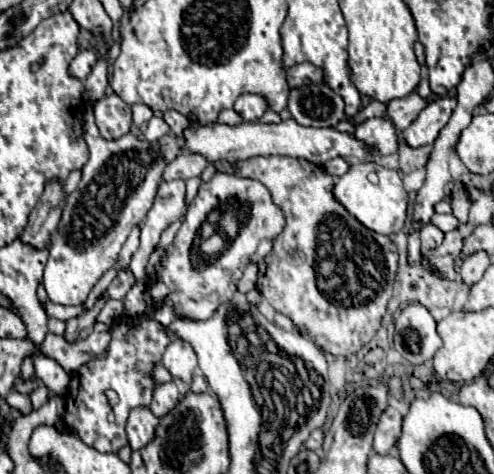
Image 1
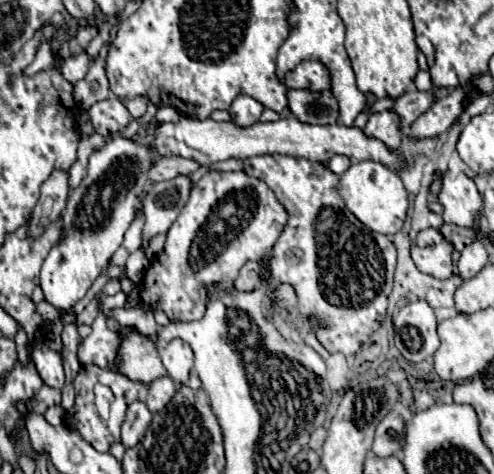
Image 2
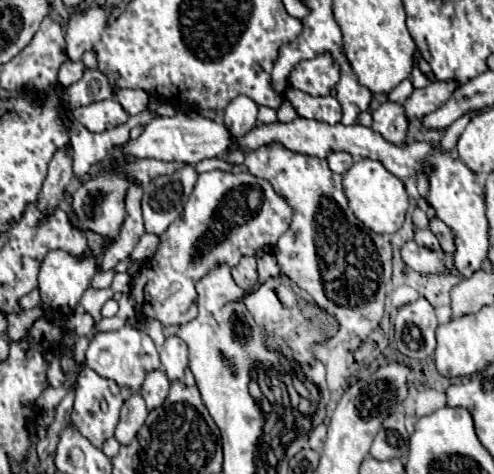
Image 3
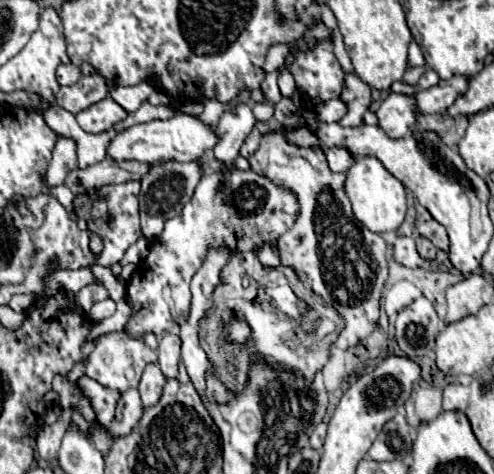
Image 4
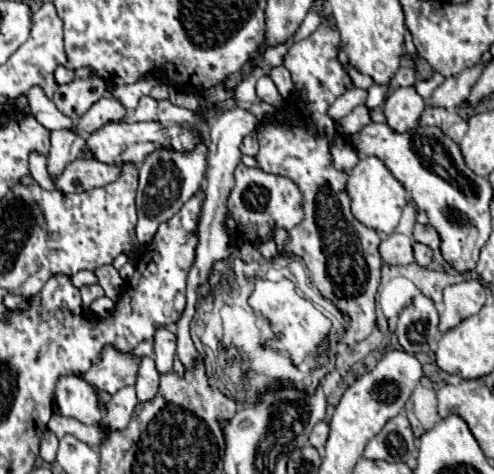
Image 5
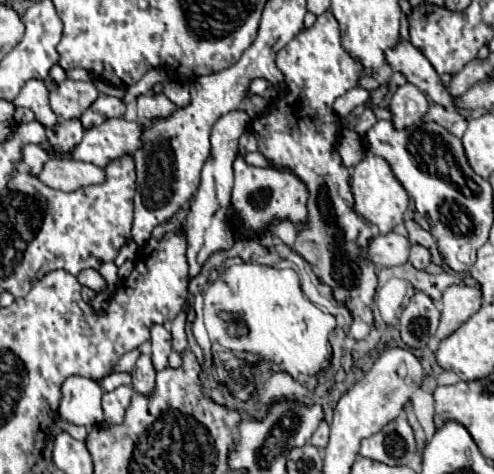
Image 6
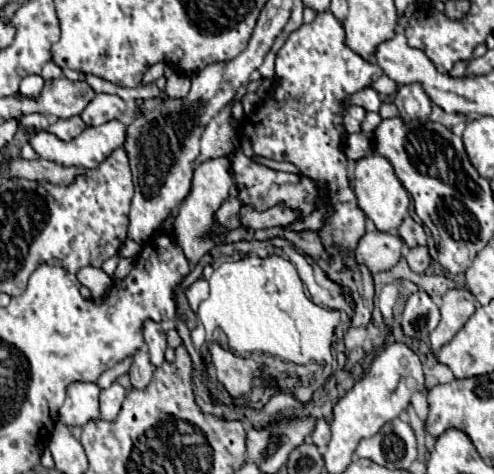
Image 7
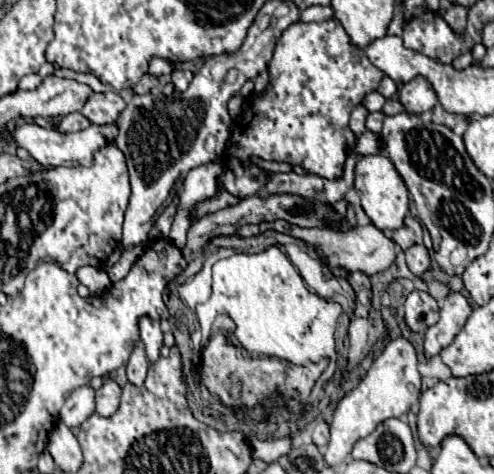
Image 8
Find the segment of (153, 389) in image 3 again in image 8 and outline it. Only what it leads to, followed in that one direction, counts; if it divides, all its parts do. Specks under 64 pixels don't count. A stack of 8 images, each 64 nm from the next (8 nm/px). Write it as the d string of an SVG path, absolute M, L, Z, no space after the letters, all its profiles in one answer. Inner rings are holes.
M138 342L130 354L130 360L126 364L126 372L128 372L128 380L132 384L142 384L144 376L148 372L148 358L144 356L144 346Z

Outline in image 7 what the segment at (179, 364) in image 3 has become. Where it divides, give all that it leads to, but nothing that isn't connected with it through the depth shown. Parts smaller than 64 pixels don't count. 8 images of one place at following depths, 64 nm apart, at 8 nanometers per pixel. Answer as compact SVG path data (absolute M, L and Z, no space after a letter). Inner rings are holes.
M154 320L144 322L144 342L148 346L150 362L154 366L162 364L164 362L164 350L166 350L166 334L158 322L154 322Z

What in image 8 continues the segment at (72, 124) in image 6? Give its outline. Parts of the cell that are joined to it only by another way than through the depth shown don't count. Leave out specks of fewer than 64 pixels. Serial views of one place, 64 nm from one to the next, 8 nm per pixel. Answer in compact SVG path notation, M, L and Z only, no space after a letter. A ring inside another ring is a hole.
M72 112L72 114L62 116L62 122L60 122L58 130L60 130L60 132L78 132L78 130L82 128L80 124L84 124L84 122L90 124L90 120L84 118L80 112Z

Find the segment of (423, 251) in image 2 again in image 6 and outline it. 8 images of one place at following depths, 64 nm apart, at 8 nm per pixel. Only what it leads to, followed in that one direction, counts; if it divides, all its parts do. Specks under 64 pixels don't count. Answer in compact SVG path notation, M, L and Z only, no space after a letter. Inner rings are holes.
M390 232L390 234L372 236L366 246L366 256L374 266L390 268L404 264L408 260L408 250L410 250L408 238Z

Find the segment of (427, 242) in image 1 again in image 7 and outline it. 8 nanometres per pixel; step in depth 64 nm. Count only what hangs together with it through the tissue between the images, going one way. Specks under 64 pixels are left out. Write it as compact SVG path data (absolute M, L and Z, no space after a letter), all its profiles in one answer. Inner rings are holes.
M404 246L402 254L404 254L404 258L408 260L408 266L410 266L416 274L424 274L426 268L430 266L430 254L428 254L428 248L426 248L426 246L414 246L414 248Z

